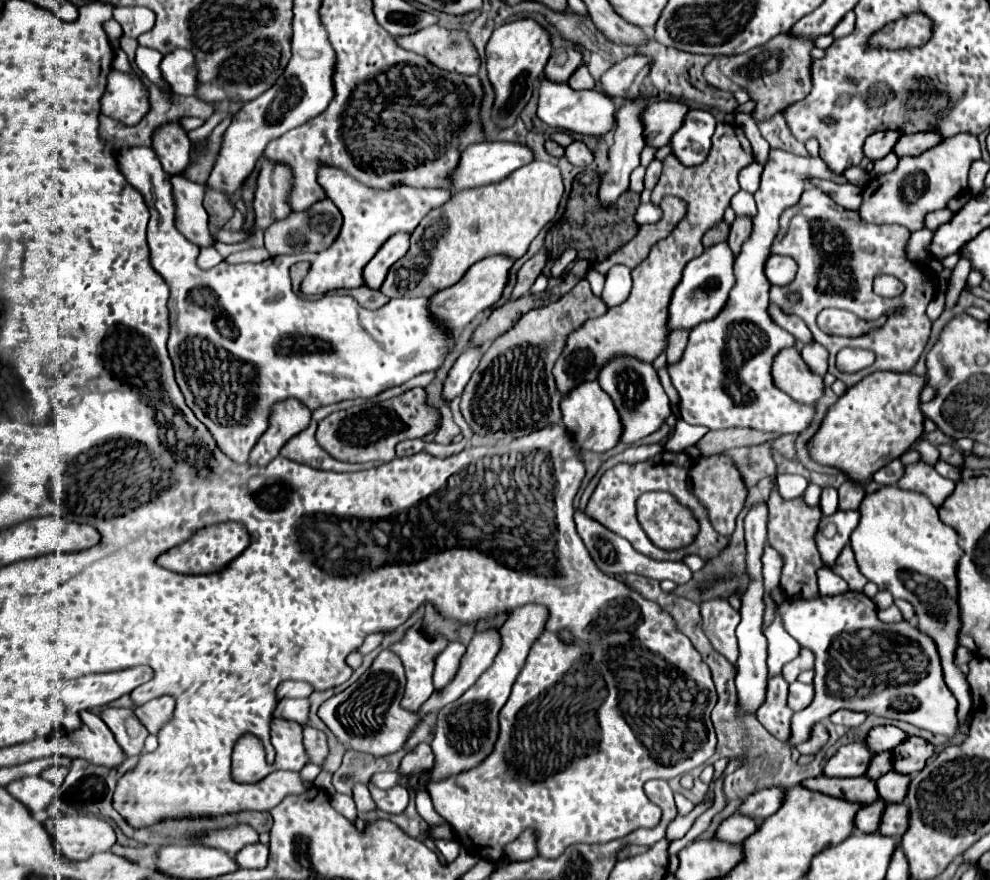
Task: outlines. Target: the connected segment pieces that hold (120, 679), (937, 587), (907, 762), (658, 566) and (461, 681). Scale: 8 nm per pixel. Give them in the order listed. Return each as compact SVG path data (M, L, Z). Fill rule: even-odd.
M133 666L133 668L125 668L125 670L117 670L117 672L103 672L103 674L87 674L75 680L69 680L63 686L63 702L67 708L67 730L75 730L77 728L77 714L81 710L89 710L95 706L105 706L125 694L131 694L137 686L149 682L153 678L153 670L149 666Z
M885 486L873 494L867 494L859 506L859 512L861 512L861 522L851 534L851 546L853 546L855 558L857 558L859 570L869 582L875 582L879 586L879 590L887 590L893 594L893 598L901 598L901 600L907 600L913 604L915 614L919 618L917 628L933 638L939 658L941 658L945 684L959 702L959 714L957 714L959 716L959 730L969 732L965 718L971 712L971 688L967 684L965 674L955 664L955 650L959 646L959 638L957 638L959 636L959 604L957 604L959 596L957 596L955 570L957 570L959 558L963 556L963 550L957 544L959 536L951 526L947 526L939 520L937 508L927 500L927 496L923 496L919 492L911 492L911 490L901 490L897 486Z
M911 736L907 756L901 756L899 752L895 756L897 756L897 760L895 760L895 770L897 772L915 774L915 772L921 772L927 764L927 758L933 756L933 744L929 744L925 738Z
M575 512L575 524L577 524L577 532L587 548L587 552L591 554L593 562L597 568L605 568L607 574L629 574L629 572L635 572L635 574L641 574L641 576L647 576L647 578L655 578L655 580L673 580L677 584L687 584L693 574L689 576L689 568L683 564L683 562L657 562L657 560L651 560L639 552L635 552L635 548L631 548L631 544L609 532L605 526L601 526L599 522L591 520L589 516L585 516L585 512Z
M497 628L477 632L473 636L471 644L467 646L467 652L465 652L465 656L461 660L461 668L459 668L455 680L449 684L445 694L441 694L439 698L433 700L435 706L431 706L431 702L427 706L423 706L421 716L427 714L429 710L443 708L445 704L459 698L467 688L471 688L477 682L477 678L493 664L495 656L499 654L499 648L501 648L501 636L499 636Z

